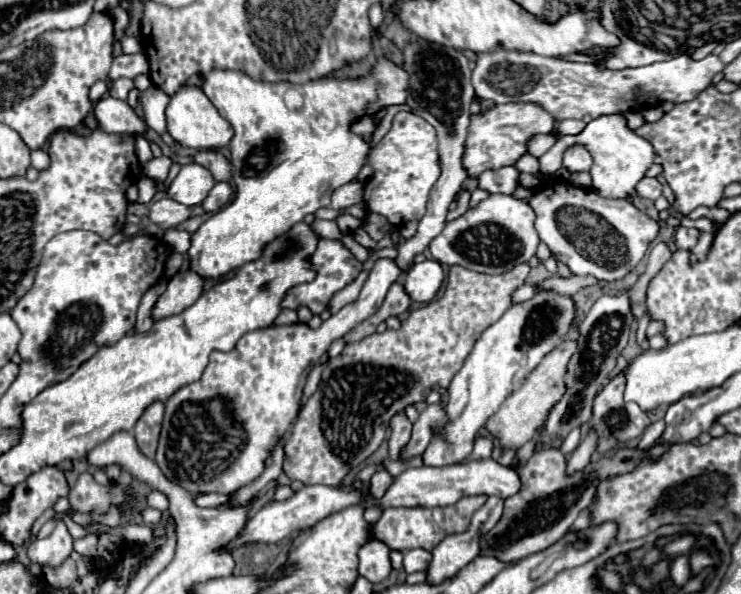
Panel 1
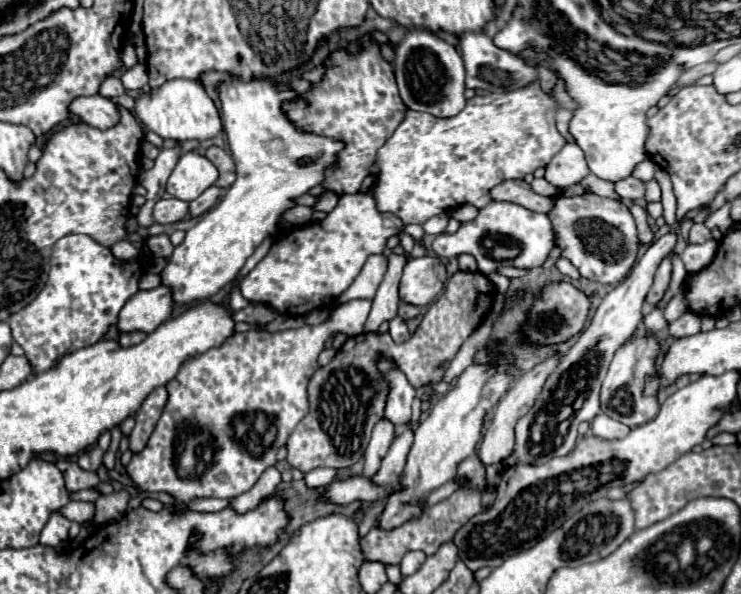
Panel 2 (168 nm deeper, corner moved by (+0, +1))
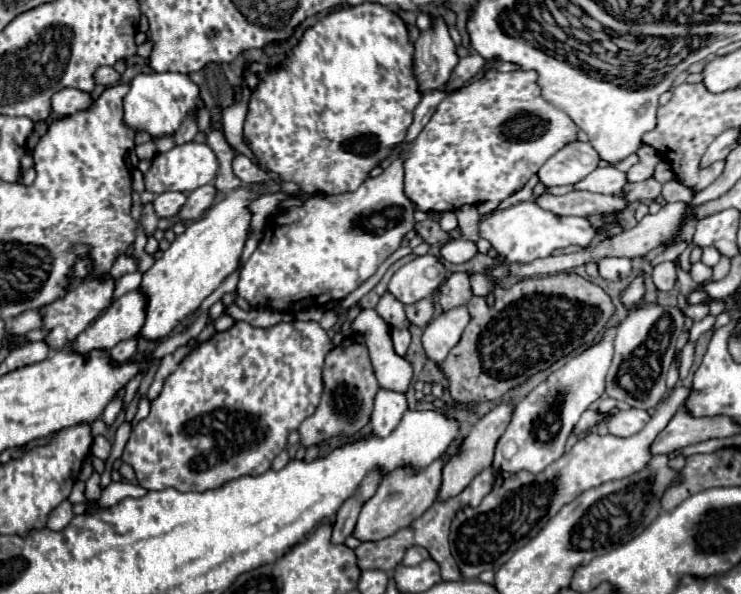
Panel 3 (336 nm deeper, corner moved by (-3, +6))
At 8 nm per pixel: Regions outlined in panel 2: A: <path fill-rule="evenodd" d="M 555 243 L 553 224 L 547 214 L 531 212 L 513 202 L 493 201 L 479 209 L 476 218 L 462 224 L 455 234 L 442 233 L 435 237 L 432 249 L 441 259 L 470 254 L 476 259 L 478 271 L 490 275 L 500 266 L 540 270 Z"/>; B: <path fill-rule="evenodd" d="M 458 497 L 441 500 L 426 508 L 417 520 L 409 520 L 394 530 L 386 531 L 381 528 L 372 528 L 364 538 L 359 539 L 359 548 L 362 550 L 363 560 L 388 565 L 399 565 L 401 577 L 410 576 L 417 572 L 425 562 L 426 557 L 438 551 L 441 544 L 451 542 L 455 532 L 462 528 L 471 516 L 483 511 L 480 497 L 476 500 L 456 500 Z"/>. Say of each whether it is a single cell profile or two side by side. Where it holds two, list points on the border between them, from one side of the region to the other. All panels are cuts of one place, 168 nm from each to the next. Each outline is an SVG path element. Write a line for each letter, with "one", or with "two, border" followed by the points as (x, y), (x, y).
A: one
B: two, border (426, 556), (420, 550), (410, 550), (401, 558), (399, 565)

